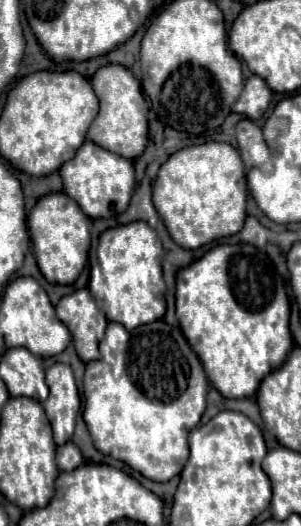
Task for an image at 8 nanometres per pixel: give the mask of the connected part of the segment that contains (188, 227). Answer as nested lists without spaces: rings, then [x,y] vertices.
[[[210,141],[176,151],[158,171],[152,187],[152,201],[168,233],[184,249],[198,249],[200,245],[206,245],[214,239],[238,233],[246,219],[246,169],[238,149],[234,149],[230,143]]]

